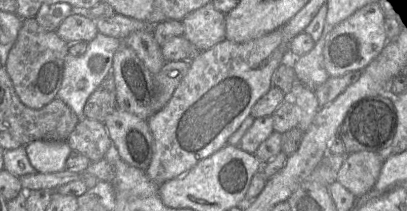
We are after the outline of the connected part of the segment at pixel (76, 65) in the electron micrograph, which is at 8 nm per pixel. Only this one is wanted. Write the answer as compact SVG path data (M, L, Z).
M98 32L94 39L87 42L85 53L74 57L69 53L64 59L64 72L61 87L57 97L67 104L79 117L83 117L83 108L91 93L104 78L111 73L113 56L123 41Z

